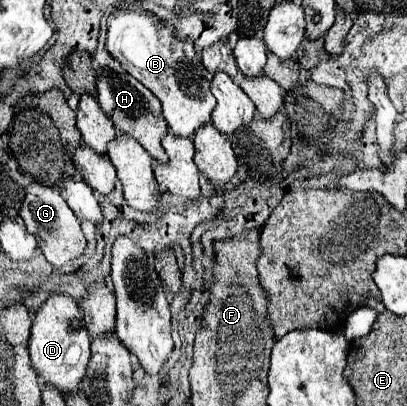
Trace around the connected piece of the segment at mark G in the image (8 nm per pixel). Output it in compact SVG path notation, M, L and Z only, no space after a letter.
M33 184L25 192L27 196L21 206L21 218L25 220L27 230L37 238L39 248L43 250L47 262L53 264L55 268L61 268L69 264L73 258L83 256L87 248L87 240L81 232L79 220L73 216L71 208L67 206L63 192L57 192L57 188L41 188L41 184Z

